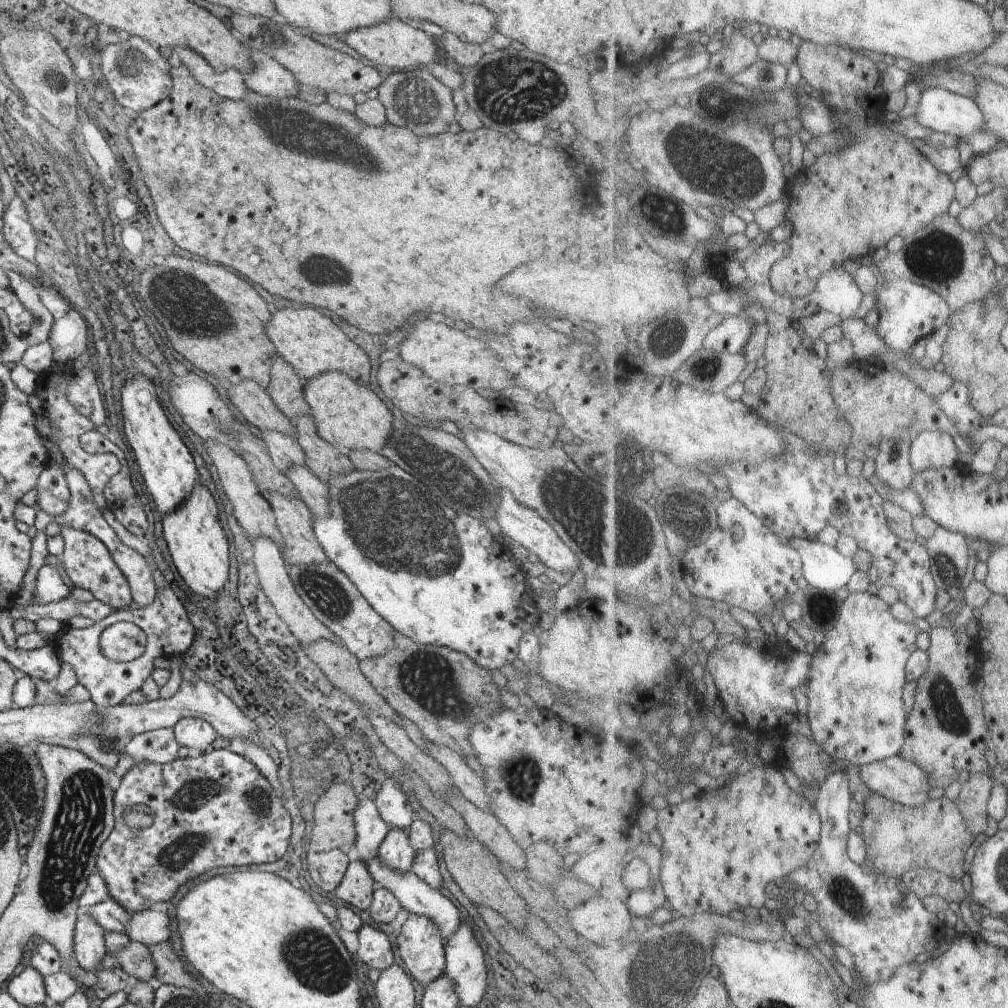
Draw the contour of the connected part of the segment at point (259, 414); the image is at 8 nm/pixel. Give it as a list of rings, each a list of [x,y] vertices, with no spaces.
[[[242,380],[234,386],[227,386],[230,400],[242,412],[246,422],[256,426],[262,433],[273,430],[293,439],[298,438],[296,428],[290,427],[288,419],[274,404],[271,396],[267,391],[262,390],[256,382]]]

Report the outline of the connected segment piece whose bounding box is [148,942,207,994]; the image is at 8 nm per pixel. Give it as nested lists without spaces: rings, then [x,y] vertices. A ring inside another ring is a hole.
[[[171,942],[149,945],[154,964],[156,964],[155,977],[162,984],[177,987],[188,987],[199,993],[207,994],[201,987],[200,982],[184,969],[184,963],[174,952]]]

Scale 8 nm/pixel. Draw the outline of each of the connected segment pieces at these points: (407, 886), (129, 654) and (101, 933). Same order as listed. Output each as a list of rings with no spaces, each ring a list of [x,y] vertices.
[[[374,854],[370,860],[364,862],[366,870],[370,872],[374,882],[382,884],[384,889],[388,889],[400,902],[404,910],[408,910],[410,914],[424,915],[436,924],[442,934],[442,940],[444,944],[446,940],[456,932],[456,928],[460,926],[460,912],[458,908],[438,889],[428,886],[425,882],[422,882],[416,874],[409,872],[398,872],[398,870],[392,870],[388,868],[386,864],[380,862],[379,854]]]
[[[119,622],[100,634],[100,652],[119,663],[137,659],[145,651],[147,635],[134,623]]]
[[[81,911],[75,924],[74,963],[87,972],[96,969],[107,954],[105,945],[105,931],[92,920],[92,916]]]

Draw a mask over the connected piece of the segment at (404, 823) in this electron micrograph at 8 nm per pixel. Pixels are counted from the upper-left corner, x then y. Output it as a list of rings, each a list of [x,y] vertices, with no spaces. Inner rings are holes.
[[[398,775],[384,780],[374,801],[380,816],[391,828],[408,830],[416,817],[414,809],[406,799],[406,794],[402,791]]]

